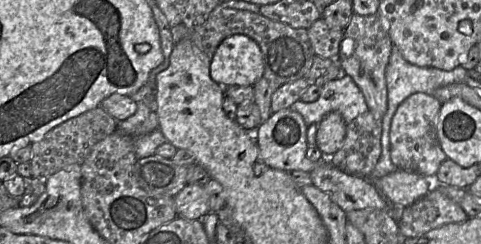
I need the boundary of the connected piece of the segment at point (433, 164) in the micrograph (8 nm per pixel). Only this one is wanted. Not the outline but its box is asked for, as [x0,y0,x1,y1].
[390,93,447,179]

